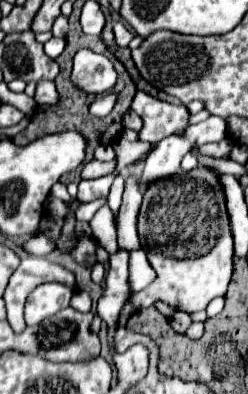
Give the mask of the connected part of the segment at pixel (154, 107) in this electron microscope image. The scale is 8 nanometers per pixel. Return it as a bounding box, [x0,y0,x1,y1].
[132,91,190,143]

